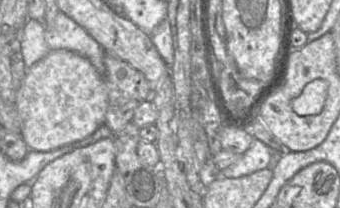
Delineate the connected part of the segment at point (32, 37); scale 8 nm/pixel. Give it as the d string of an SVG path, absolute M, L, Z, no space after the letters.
M29 18L22 31L21 52L26 69L44 58L51 50L44 38L44 22Z

